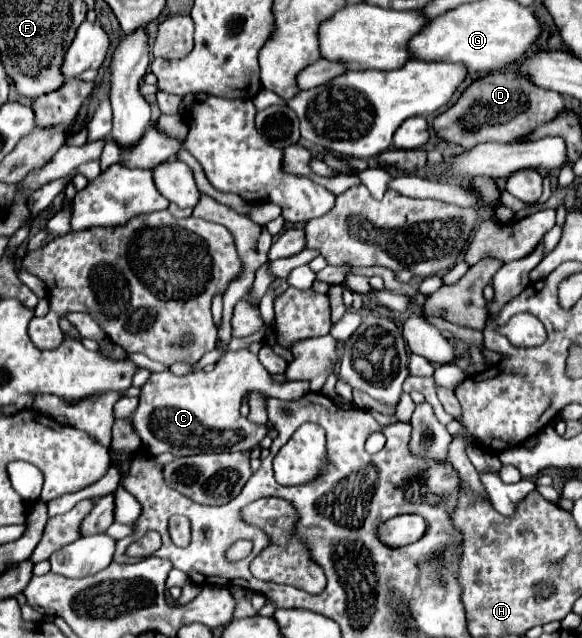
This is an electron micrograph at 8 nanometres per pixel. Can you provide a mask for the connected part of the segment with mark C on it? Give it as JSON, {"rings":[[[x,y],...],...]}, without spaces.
{"rings":[[[250,348],[228,352],[214,370],[174,376],[170,372],[154,372],[140,388],[140,402],[130,422],[140,436],[144,450],[150,454],[170,452],[174,458],[192,454],[214,454],[234,448],[234,452],[248,452],[266,436],[268,426],[256,426],[240,416],[240,404],[248,391],[261,391],[269,397],[297,400],[310,392],[308,381],[277,383]]]}

